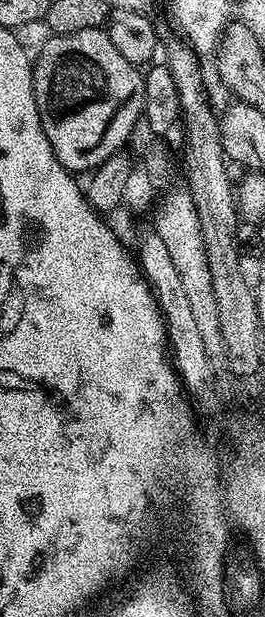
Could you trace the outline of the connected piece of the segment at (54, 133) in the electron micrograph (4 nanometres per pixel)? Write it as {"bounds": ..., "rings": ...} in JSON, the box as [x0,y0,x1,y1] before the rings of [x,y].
{"bounds":[32,27,144,174],"rings":[[[103,27],[49,37],[41,46],[40,53],[37,56],[35,53],[32,66],[32,85],[42,130],[58,162],[62,162],[67,172],[88,174],[129,143],[134,122],[144,114],[144,77],[137,65],[126,62],[126,58],[118,54]]]}

